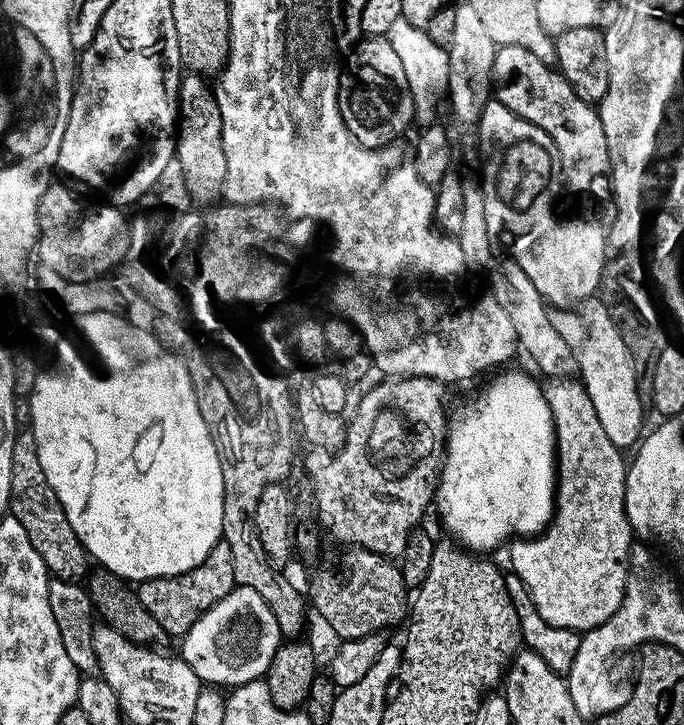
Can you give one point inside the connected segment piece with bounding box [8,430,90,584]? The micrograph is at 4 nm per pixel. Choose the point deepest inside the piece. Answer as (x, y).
(31, 501)

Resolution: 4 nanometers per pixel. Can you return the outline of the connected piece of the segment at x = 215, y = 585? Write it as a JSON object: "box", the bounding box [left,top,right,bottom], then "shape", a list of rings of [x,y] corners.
{"box":[136,538,237,638],"shape":[[[221,538],[214,550],[206,554],[204,561],[194,566],[194,570],[139,581],[136,593],[144,609],[157,620],[158,626],[162,626],[162,630],[168,633],[169,637],[183,638],[190,626],[194,626],[194,622],[198,622],[198,618],[202,618],[202,614],[210,610],[210,606],[220,604],[222,598],[226,598],[226,594],[230,594],[230,590],[235,587],[237,583],[234,578],[234,562],[230,559],[230,546],[226,546],[226,542]]]}

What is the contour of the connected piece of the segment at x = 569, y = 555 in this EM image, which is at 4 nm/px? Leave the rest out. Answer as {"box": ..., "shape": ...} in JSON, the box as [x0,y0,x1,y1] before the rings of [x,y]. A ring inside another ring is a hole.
{"box":[508,378,634,633],"shape":[[[552,378],[543,385],[544,398],[550,408],[552,415],[552,426],[556,431],[556,494],[554,497],[554,511],[552,519],[548,521],[547,527],[543,532],[532,536],[531,538],[516,538],[511,541],[512,549],[508,552],[508,560],[511,571],[518,574],[518,578],[524,584],[530,584],[534,588],[534,570],[540,570],[540,590],[536,590],[536,594],[540,596],[540,604],[536,607],[538,614],[542,614],[542,618],[546,618],[546,622],[550,622],[550,626],[558,626],[559,628],[569,628],[578,633],[586,633],[592,628],[597,628],[602,622],[606,622],[606,618],[610,618],[614,614],[614,610],[618,610],[618,606],[624,597],[624,587],[626,586],[626,578],[628,577],[628,547],[634,543],[634,533],[630,522],[624,513],[624,483],[628,477],[628,469],[626,467],[626,456],[621,449],[614,446],[614,442],[610,442],[610,438],[606,438],[606,430],[602,430],[602,422],[598,422],[598,413],[594,411],[594,402],[590,402],[590,394],[584,388],[583,383],[576,378]],[[532,560],[540,562],[540,566],[536,566],[532,570]]]}

